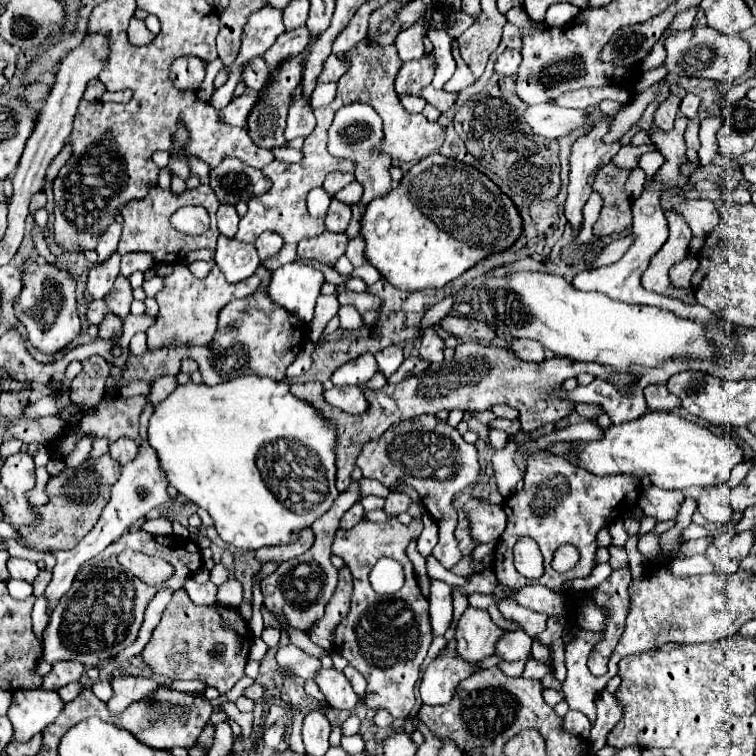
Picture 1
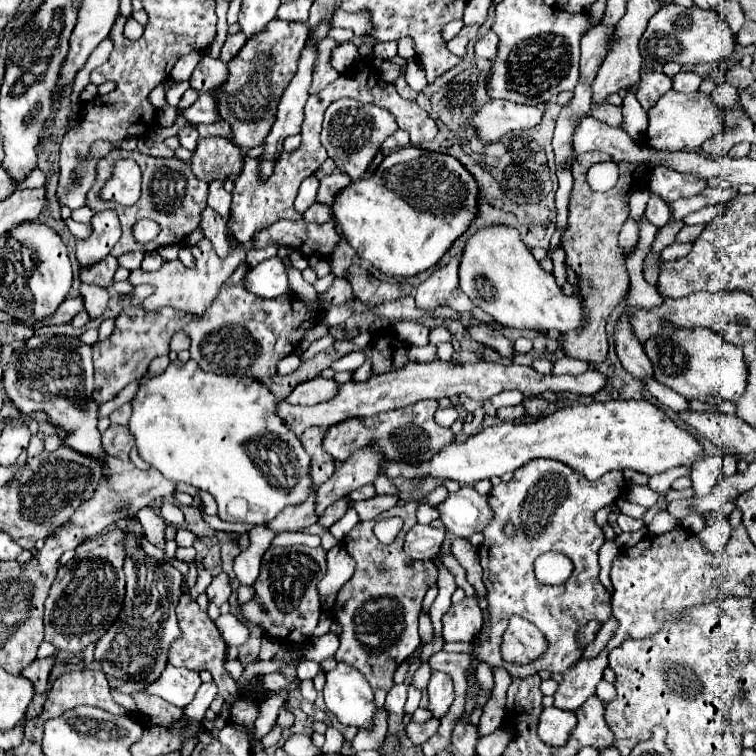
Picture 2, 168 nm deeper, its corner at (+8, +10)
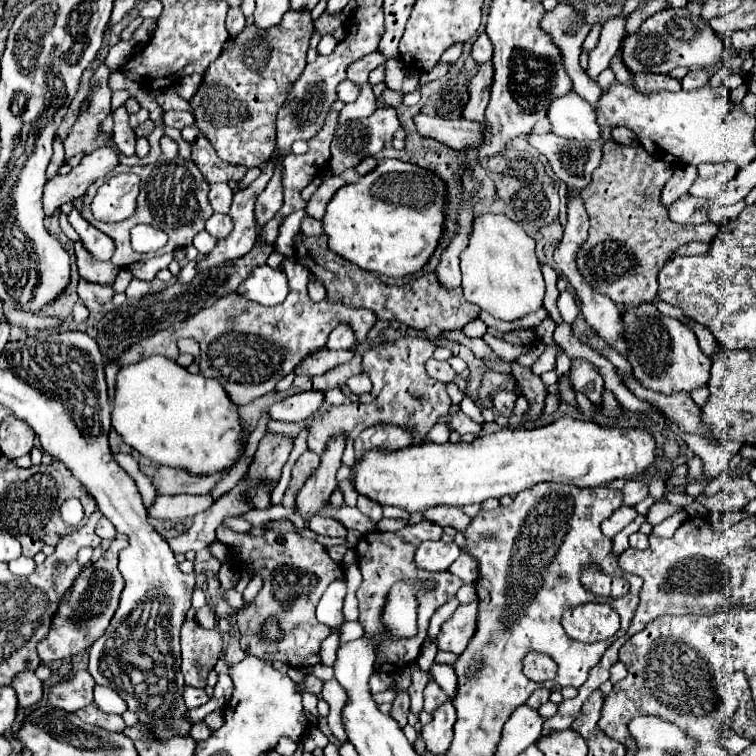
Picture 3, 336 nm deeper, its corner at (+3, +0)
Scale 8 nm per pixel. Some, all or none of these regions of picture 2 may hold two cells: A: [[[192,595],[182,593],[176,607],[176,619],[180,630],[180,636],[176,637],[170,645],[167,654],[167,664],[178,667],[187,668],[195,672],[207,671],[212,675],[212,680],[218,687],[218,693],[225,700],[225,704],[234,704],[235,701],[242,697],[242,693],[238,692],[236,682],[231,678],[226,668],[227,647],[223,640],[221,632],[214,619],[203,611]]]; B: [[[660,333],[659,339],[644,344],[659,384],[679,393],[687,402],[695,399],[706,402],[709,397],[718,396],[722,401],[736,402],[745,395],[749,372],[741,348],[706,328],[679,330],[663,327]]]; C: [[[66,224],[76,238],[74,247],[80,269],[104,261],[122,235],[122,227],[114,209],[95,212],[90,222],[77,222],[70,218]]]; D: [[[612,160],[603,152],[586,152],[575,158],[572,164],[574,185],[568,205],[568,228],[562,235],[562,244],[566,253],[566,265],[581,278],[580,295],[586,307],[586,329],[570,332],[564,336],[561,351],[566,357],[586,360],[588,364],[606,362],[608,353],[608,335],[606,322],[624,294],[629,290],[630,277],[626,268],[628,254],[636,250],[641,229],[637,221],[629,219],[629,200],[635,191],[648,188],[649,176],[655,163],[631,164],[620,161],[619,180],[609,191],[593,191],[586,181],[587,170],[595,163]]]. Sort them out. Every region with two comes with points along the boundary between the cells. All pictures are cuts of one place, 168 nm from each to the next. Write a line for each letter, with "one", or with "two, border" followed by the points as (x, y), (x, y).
A: one
B: one
C: two, border (90, 222), (90, 235), (76, 240)
D: two, border (628, 218), (622, 223), (618, 236), (619, 246), (628, 253)

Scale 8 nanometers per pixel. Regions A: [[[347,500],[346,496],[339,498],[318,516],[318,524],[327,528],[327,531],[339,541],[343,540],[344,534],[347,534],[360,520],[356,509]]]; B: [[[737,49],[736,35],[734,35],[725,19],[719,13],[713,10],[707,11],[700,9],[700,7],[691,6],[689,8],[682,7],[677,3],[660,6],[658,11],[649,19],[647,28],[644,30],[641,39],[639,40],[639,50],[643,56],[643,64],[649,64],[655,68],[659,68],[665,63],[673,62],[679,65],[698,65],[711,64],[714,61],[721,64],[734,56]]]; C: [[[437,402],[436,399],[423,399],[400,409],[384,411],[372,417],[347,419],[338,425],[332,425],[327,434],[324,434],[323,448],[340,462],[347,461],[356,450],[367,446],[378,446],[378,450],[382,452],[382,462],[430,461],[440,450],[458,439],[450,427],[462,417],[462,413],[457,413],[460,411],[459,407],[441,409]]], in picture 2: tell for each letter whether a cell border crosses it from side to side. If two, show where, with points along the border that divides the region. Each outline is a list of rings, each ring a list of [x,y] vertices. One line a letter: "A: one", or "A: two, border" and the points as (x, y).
A: two, border (351, 505), (337, 522), (327, 528)
B: one
C: two, border (438, 408), (434, 412), (433, 419), (439, 425), (449, 428)

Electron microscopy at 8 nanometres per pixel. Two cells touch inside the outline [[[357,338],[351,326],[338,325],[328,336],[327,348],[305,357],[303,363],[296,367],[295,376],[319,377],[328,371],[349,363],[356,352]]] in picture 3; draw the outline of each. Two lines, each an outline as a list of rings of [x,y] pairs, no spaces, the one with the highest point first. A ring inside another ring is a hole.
[[[338,325],[328,336],[327,348],[331,350],[356,350],[357,338],[351,326]]]
[[[321,349],[313,355],[305,357],[303,363],[296,367],[294,375],[306,375],[311,378],[319,377],[319,375],[328,373],[328,371],[338,367],[338,365],[349,363],[354,358],[355,352],[356,350]]]

